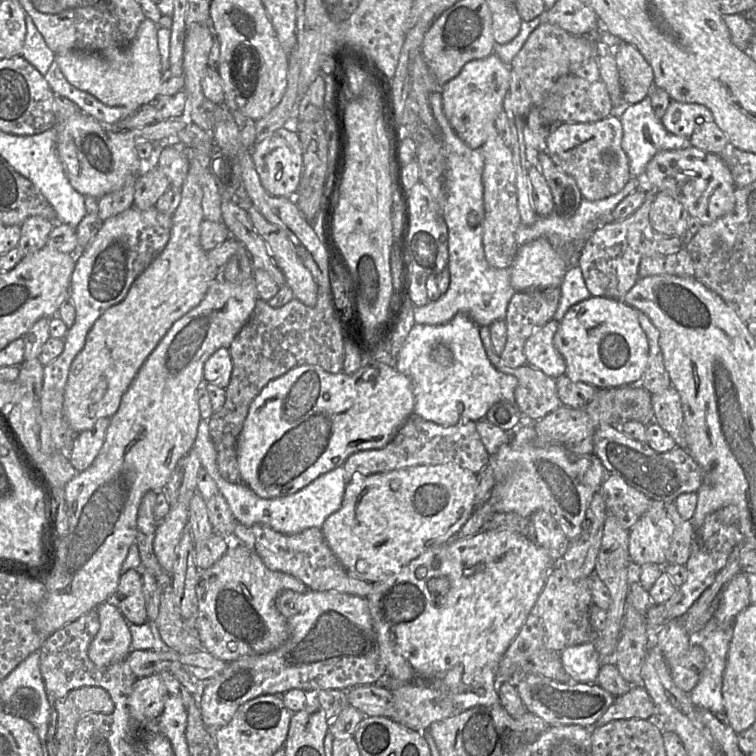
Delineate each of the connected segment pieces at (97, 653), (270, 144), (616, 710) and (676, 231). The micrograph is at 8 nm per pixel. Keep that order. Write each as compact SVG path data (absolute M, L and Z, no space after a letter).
M112 602L96 609L100 628L88 648L88 657L99 668L126 659L132 650L129 623Z
M279 128L251 148L251 157L263 188L273 196L294 198L303 169L302 147L295 131Z
M633 686L629 692L617 697L593 728L626 719L653 720L655 722L654 703L645 687Z
M656 193L649 220L652 227L665 235L683 239L689 237L687 229L688 212L683 205L666 193Z

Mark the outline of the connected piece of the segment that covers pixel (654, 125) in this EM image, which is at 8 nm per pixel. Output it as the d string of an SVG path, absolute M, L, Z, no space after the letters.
M649 96L639 103L626 105L619 119L623 128L622 148L629 159L630 175L642 179L642 189L646 167L659 151L683 150L691 147L690 139L671 134L665 129L662 121L654 113Z

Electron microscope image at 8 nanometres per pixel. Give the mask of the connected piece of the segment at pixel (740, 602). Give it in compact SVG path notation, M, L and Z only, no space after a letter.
M740 571L723 592L713 615L718 626L729 627L733 625L737 615L751 604L750 587L746 574Z

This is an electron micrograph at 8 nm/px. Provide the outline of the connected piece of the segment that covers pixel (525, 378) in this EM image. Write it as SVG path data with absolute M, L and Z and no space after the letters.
M481 326L479 332L486 354L493 366L517 379L515 399L525 420L538 421L561 405L554 378L527 363L515 368L507 366L493 349L489 326Z

